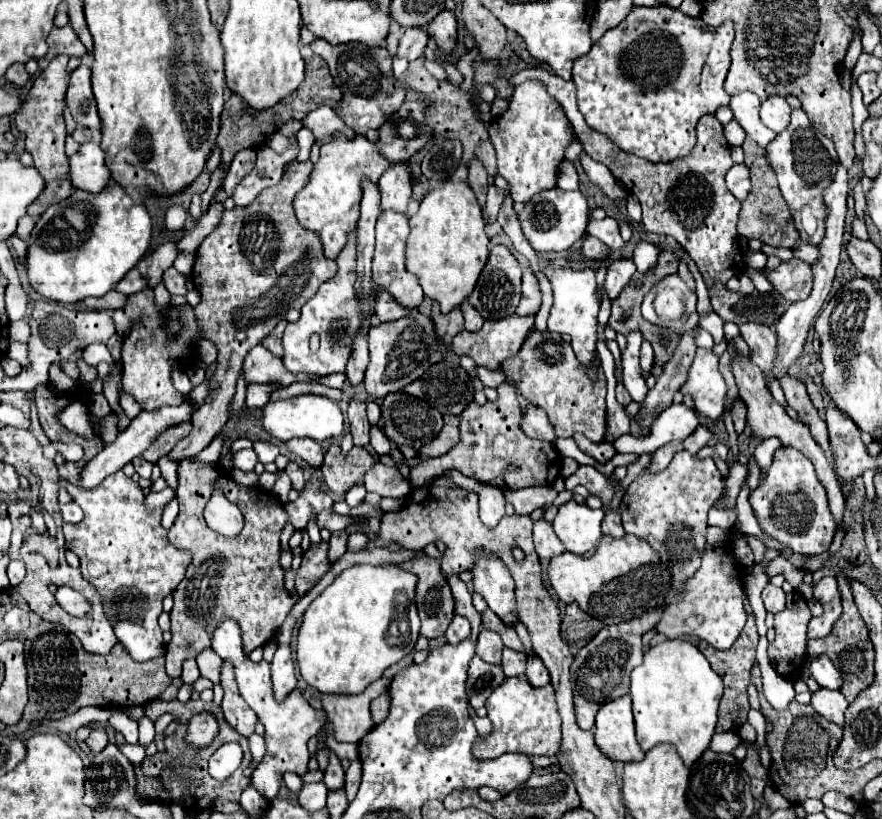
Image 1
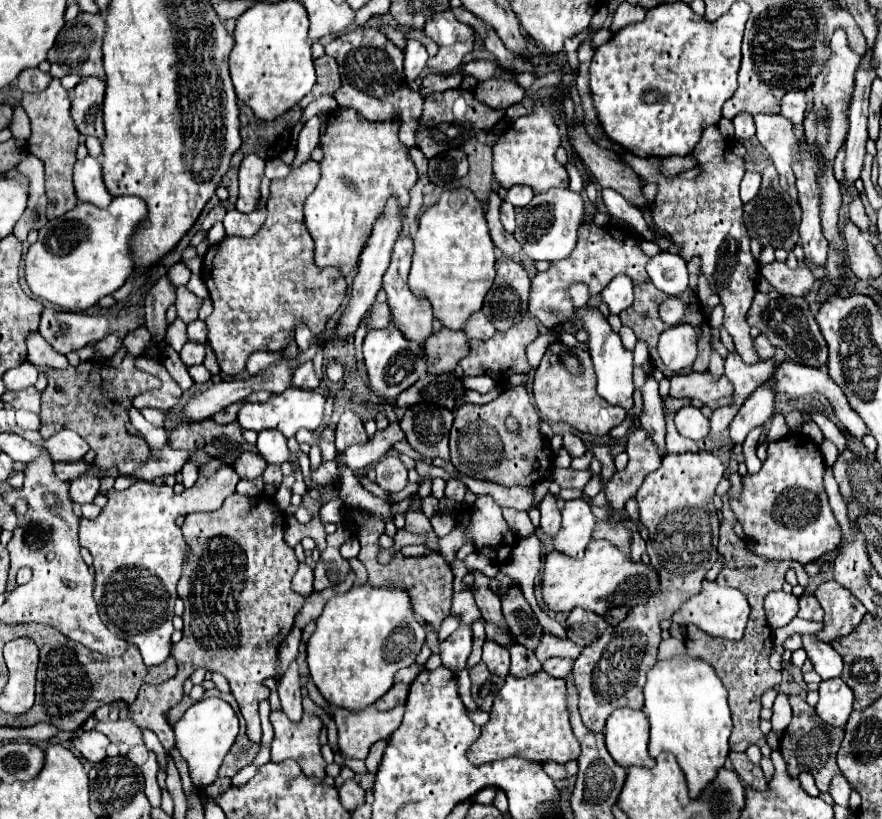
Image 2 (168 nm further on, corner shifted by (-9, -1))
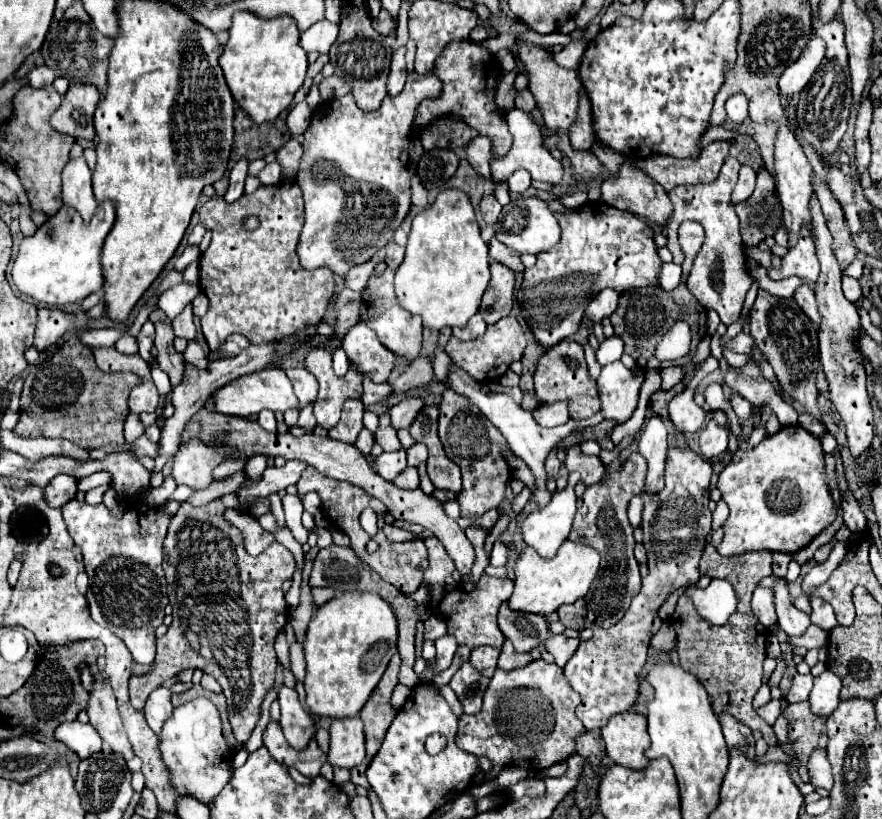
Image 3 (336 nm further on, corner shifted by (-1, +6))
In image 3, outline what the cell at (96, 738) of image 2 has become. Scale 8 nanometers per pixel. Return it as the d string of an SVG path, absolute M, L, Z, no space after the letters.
M80 721L62 723L56 729L56 739L66 743L80 759L88 759L90 755L98 753L102 747L102 739L100 739L98 731L90 723L84 725Z

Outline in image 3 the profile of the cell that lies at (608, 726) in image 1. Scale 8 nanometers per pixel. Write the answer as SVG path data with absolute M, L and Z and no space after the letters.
M624 711L614 715L606 727L602 727L602 739L606 745L606 755L628 769L644 769L648 759L644 751L650 745L646 731L646 717L634 711Z

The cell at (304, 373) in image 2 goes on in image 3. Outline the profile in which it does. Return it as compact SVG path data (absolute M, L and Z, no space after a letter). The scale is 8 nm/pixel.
M302 367L290 369L290 371L286 371L286 375L290 377L290 381L292 381L292 385L294 385L294 391L296 391L298 401L300 401L300 409L316 401L318 381L316 381L314 375L310 375L310 373L308 373L306 369L302 369Z

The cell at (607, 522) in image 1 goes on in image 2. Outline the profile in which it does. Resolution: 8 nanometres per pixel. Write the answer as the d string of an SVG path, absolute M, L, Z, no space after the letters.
M632 532L632 544L630 544L630 558L632 560L640 560L640 556L644 554L646 546L644 546L644 540L640 538L638 532Z

